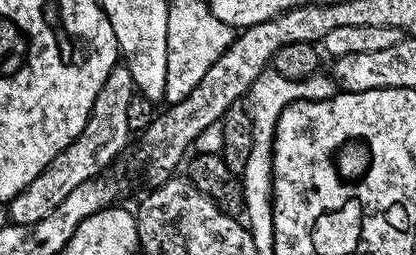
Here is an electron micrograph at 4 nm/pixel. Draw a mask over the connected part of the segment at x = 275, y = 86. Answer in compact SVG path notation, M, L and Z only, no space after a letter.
M267 70L256 78L248 93L248 111L252 126L252 154L241 174L242 189L244 190L244 210L242 216L248 218L261 208L271 209L274 204L272 190L272 154L274 153L274 131L280 114L297 100L327 100L336 91L336 85L329 75L315 74L303 80L289 80L284 74Z

